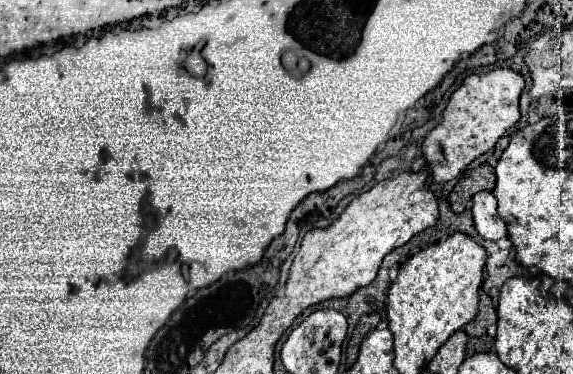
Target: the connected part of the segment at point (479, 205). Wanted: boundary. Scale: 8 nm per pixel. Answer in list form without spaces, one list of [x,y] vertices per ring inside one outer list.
[[[477,192],[473,196],[473,220],[483,240],[499,240],[507,236],[507,226],[497,216],[497,200],[491,192]]]

